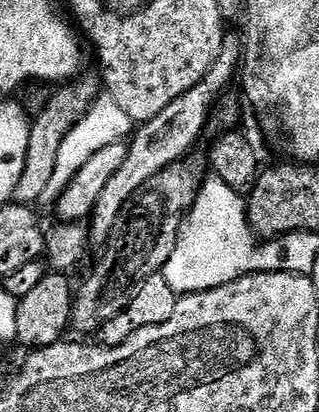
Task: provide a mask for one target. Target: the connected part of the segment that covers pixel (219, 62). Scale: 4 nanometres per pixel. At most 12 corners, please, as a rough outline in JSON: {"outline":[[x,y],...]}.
{"outline":[[228,33],[206,76],[134,131],[89,219],[102,248],[132,194],[196,149],[236,81],[245,42]]}

